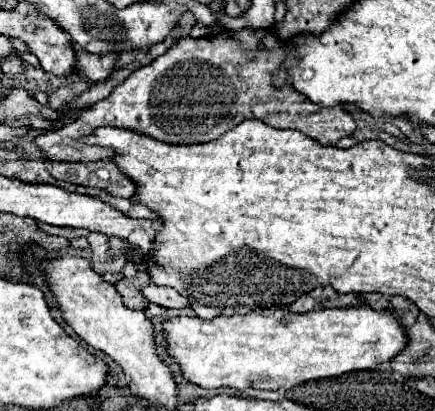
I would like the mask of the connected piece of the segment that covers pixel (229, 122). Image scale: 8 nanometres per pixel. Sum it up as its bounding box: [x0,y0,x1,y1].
[34,30,356,162]

